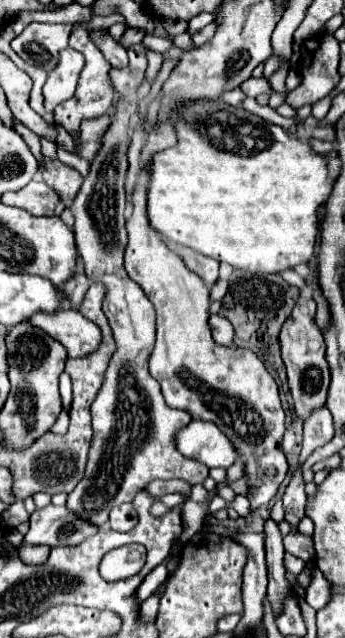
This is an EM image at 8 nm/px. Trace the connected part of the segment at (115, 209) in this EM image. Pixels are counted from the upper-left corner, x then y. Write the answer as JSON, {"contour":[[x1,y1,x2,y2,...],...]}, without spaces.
{"contour":[[130,50,130,62,124,68,110,68,110,84,120,98,112,106,112,122,108,130,102,136,102,146,96,152,90,172,84,178,84,184,80,192,76,194,74,202,70,204,70,210,74,214,74,234,76,234,76,246,80,256,84,258,86,264,86,274,90,280,100,280,100,284,106,284,108,288,108,300,104,300,104,312,110,320,114,338,116,338,116,352,110,360,110,366,104,374,104,384,92,402,92,428,94,428,94,438,90,446,90,456,88,456,88,466,86,474,80,480,80,484,68,494,66,508,74,512,80,520,86,520,94,526,102,526,108,520,108,512,114,506,120,506,124,502,132,502,136,492,140,492,148,482,156,478,172,480,178,476,178,480,184,480,188,484,200,484,208,478,208,468,196,460,188,460,172,448,172,436,184,424,188,424,192,418,184,410,174,410,164,402,164,396,160,392,160,384,150,376,148,372,148,358,154,348,154,328,156,328,156,316,152,302,146,298,144,290,124,272,124,248,126,248,126,194,124,194,124,178,128,170,128,134,130,134,130,118,138,112,136,108,136,98,138,98,138,88,144,82,144,70,146,70,146,56]]}

